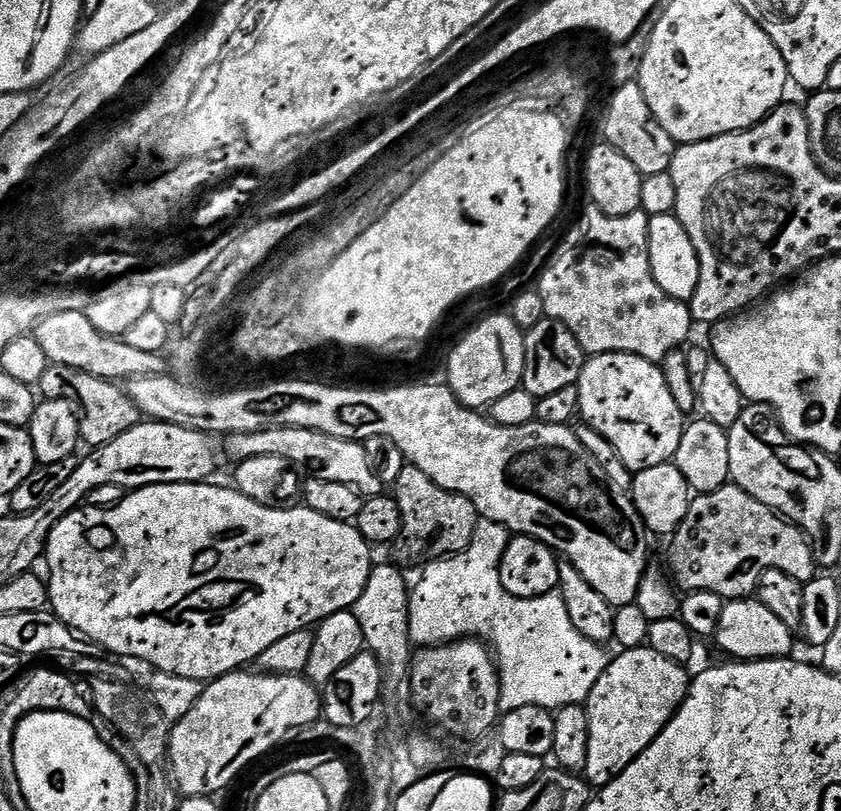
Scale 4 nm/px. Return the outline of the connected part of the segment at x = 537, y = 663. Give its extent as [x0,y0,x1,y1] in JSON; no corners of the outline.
[408,518,609,713]

